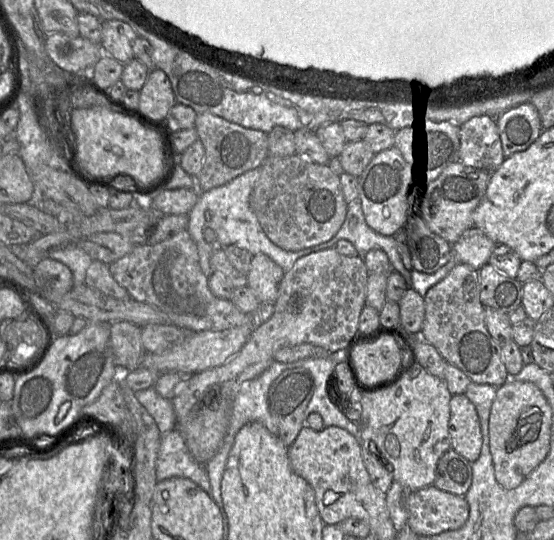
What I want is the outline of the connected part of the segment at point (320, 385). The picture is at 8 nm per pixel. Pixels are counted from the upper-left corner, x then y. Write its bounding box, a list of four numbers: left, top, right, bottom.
[297,355,339,419]

